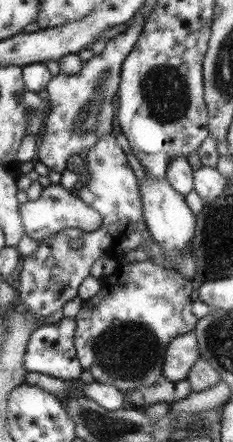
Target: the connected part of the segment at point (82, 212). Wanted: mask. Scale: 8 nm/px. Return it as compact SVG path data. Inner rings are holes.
M50 184L44 187L40 199L26 201L20 204L20 218L24 224L24 232L34 241L44 241L64 229L80 229L84 232L94 232L102 226L102 216L92 207L80 200L76 191L66 190L59 184Z

